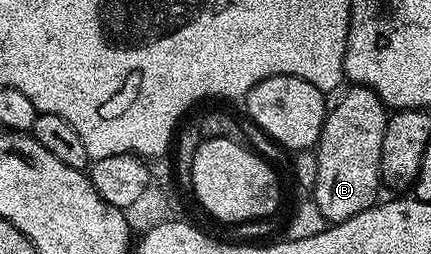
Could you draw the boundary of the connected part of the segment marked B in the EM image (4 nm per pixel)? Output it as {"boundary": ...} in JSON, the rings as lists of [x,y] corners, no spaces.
{"boundary":[[[349,84],[340,95],[336,106],[327,110],[324,119],[318,148],[315,150],[318,175],[316,185],[310,191],[318,203],[318,211],[326,215],[329,223],[345,221],[358,215],[358,211],[366,211],[371,205],[377,204],[376,192],[382,189],[382,135],[390,116],[381,97],[364,85]]]}

